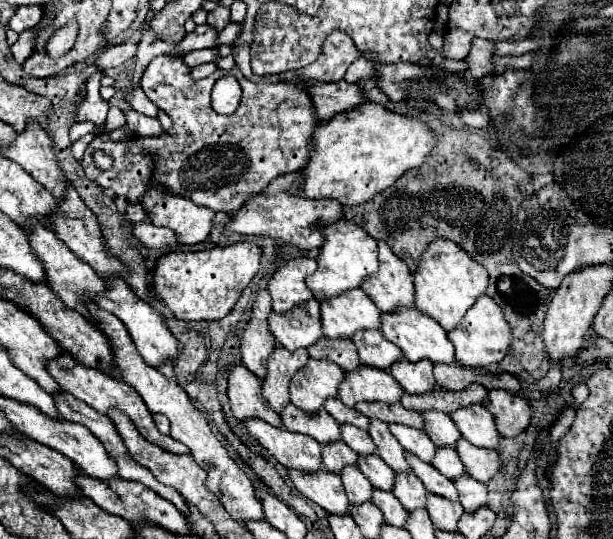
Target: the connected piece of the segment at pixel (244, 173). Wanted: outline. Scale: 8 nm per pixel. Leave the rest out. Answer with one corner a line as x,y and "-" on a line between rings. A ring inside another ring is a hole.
158,56
146,66
142,88
172,118
172,128
160,136
132,136
124,142
114,142
108,134
96,136
82,160
90,182
110,188
116,196
124,196
132,204
138,204
152,186
158,186
168,194
190,198
214,212
234,214
276,176
298,172
308,162
308,144
318,122
314,120
314,106
304,84
254,84
236,66
226,72
216,70
212,76
196,82
182,60
-
218,74
232,74
242,86
240,106
230,116
220,116
210,106
210,92
-
98,150
112,158
110,170
96,168
94,152

